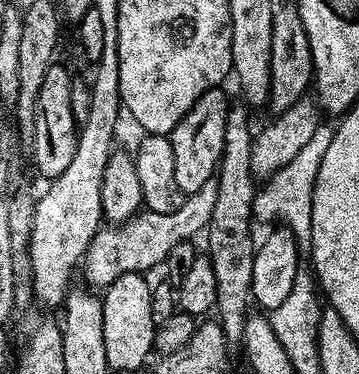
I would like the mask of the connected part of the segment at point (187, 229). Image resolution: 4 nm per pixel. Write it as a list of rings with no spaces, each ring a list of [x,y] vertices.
[[[211,179],[201,186],[201,190],[186,193],[183,205],[173,214],[157,214],[140,210],[129,220],[122,221],[121,226],[103,226],[89,242],[87,252],[81,261],[81,274],[88,280],[86,283],[95,290],[106,290],[121,274],[126,272],[150,273],[150,268],[162,265],[167,259],[169,250],[177,242],[191,240],[202,233],[207,223],[213,218],[213,205],[217,203],[217,182]]]

